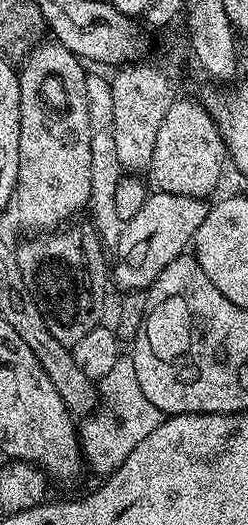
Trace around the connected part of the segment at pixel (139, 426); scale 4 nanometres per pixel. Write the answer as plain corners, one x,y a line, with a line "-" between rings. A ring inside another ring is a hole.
120,357
116,365
112,365
109,373
97,380
98,407
85,416
80,423
80,442
82,454
87,468
90,467
98,474
98,477
108,477
124,461
128,461
128,453
148,437
162,424
164,418
160,409
144,397
144,389
140,389
140,380
136,378
136,365
133,358

